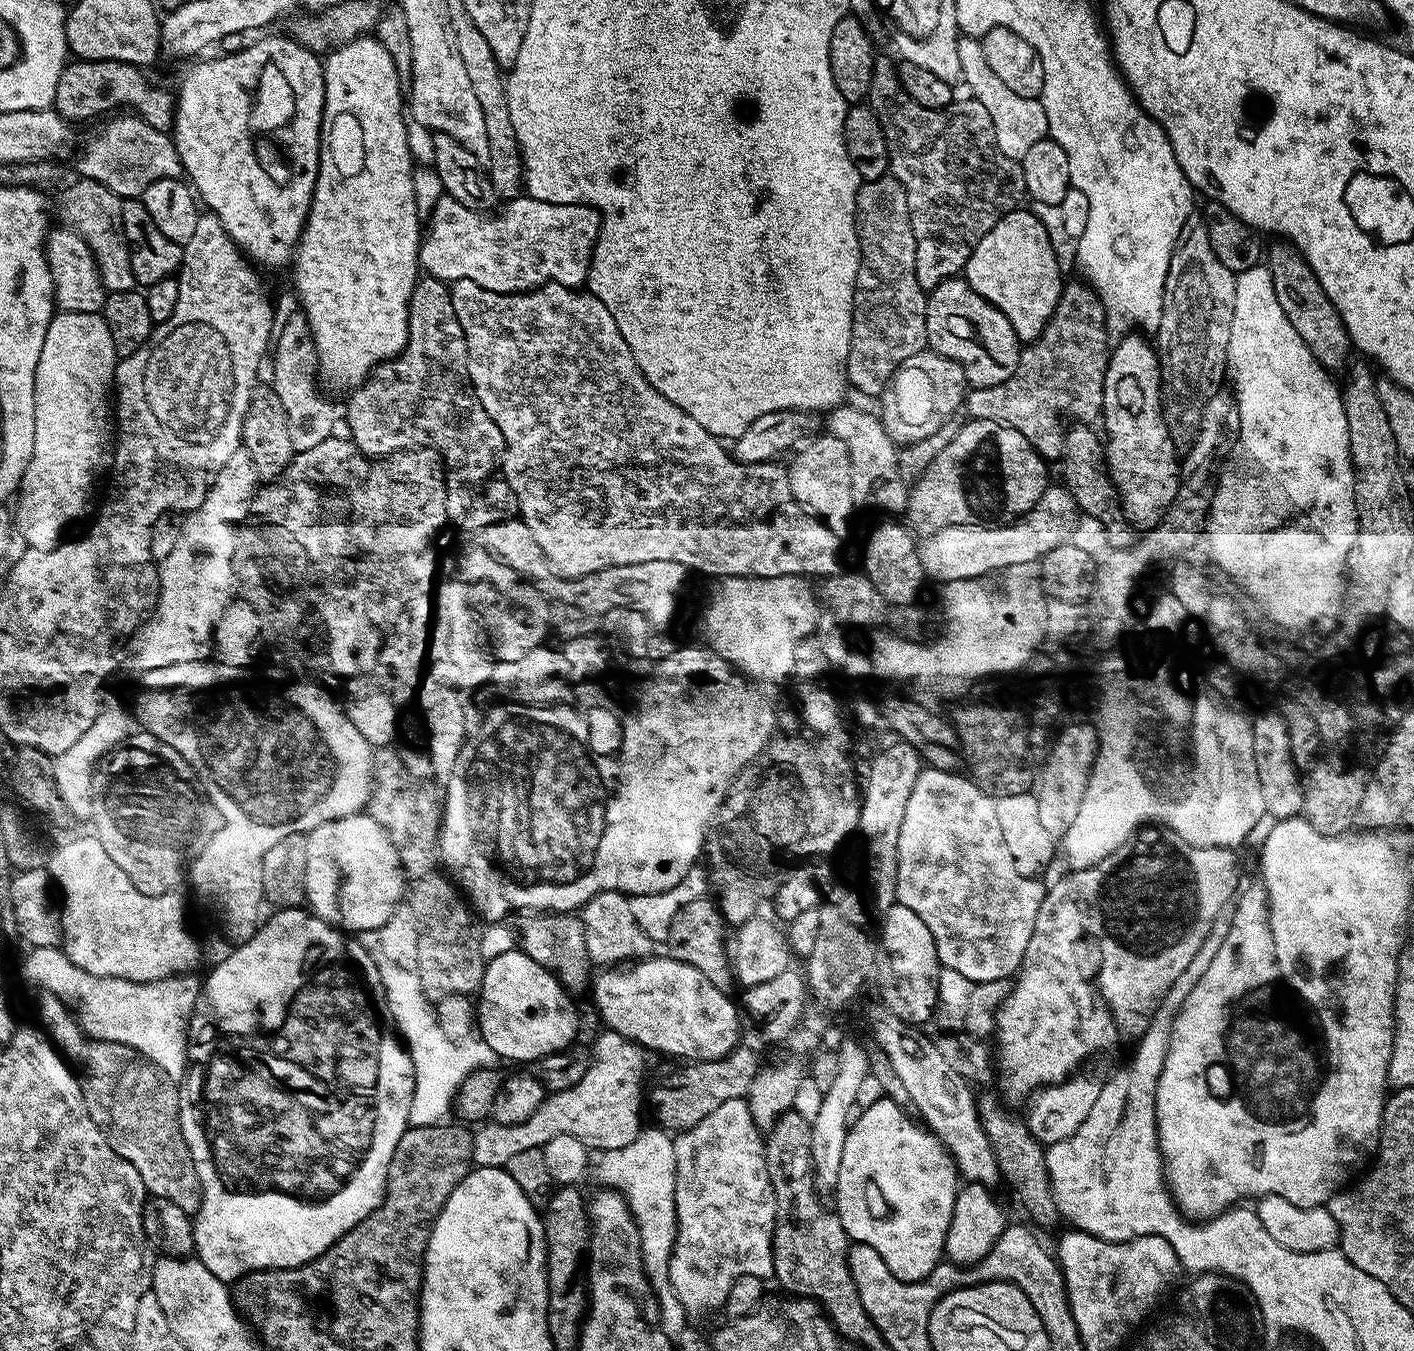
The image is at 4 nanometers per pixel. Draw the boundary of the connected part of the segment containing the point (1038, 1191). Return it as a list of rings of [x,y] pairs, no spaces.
[[[993,1094],[982,1098],[980,1096],[975,1103],[982,1130],[985,1131],[994,1158],[997,1160],[999,1175],[1004,1184],[1006,1182],[1012,1187],[1017,1202],[1024,1207],[1025,1214],[1033,1220],[1031,1223],[1037,1229],[1052,1228],[1056,1223],[1061,1223],[1062,1217],[1052,1197],[1052,1188],[1048,1184],[1048,1167],[1044,1162],[1045,1149],[1041,1143],[1028,1132],[1025,1121],[1019,1115],[1011,1116],[1003,1108],[1005,1105],[999,1095]]]

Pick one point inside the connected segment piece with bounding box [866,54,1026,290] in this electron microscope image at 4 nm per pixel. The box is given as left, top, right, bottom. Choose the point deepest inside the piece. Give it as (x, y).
(958, 184)

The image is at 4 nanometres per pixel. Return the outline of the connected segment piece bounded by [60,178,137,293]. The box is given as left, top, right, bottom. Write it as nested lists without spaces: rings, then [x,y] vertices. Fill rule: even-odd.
[[[76,178],[60,196],[60,216],[64,219],[61,221],[76,231],[86,242],[86,246],[90,246],[105,293],[131,292],[137,287],[130,266],[128,243],[124,240],[121,203],[121,197],[116,196],[106,186],[83,178]]]

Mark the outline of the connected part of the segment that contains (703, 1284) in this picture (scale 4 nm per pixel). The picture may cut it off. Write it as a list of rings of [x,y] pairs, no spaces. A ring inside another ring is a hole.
[[[744,1098],[729,1099],[717,1103],[716,1108],[693,1127],[681,1131],[674,1139],[675,1158],[675,1244],[672,1246],[670,1264],[668,1266],[669,1287],[681,1302],[685,1315],[691,1319],[700,1318],[714,1310],[719,1311],[729,1296],[729,1290],[738,1278],[758,1277],[766,1280],[773,1272],[773,1226],[776,1224],[776,1207],[774,1206],[773,1184],[770,1182],[768,1168],[765,1166],[763,1139],[758,1127],[753,1122],[749,1106]]]

